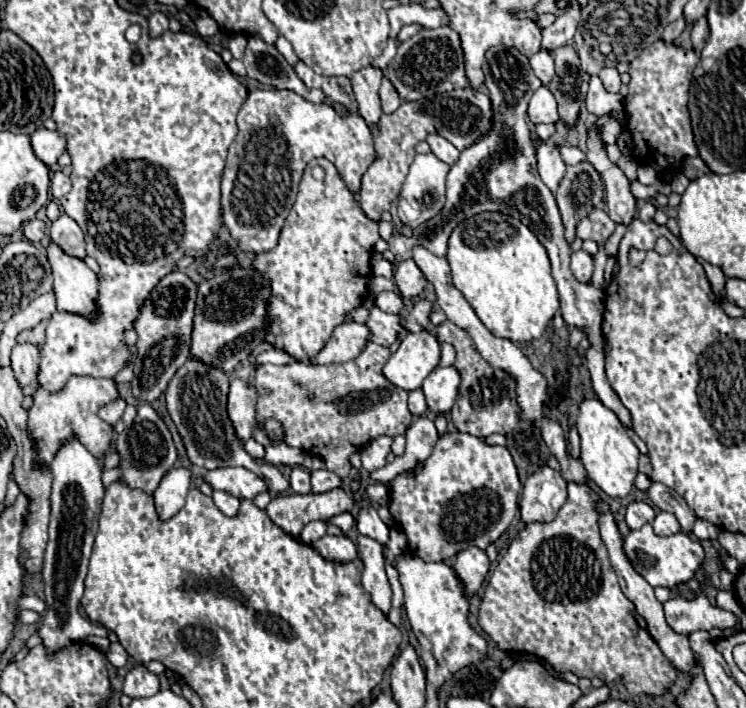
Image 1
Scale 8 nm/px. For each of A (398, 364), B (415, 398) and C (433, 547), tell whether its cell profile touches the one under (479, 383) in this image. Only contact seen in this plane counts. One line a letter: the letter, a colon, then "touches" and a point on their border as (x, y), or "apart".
A: touches (437, 337)
B: apart
C: touches (469, 433)

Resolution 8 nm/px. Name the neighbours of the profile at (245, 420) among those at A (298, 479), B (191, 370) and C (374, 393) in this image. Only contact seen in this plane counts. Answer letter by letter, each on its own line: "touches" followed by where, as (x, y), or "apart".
A: apart
B: touches (229, 418)
C: touches (255, 402)

